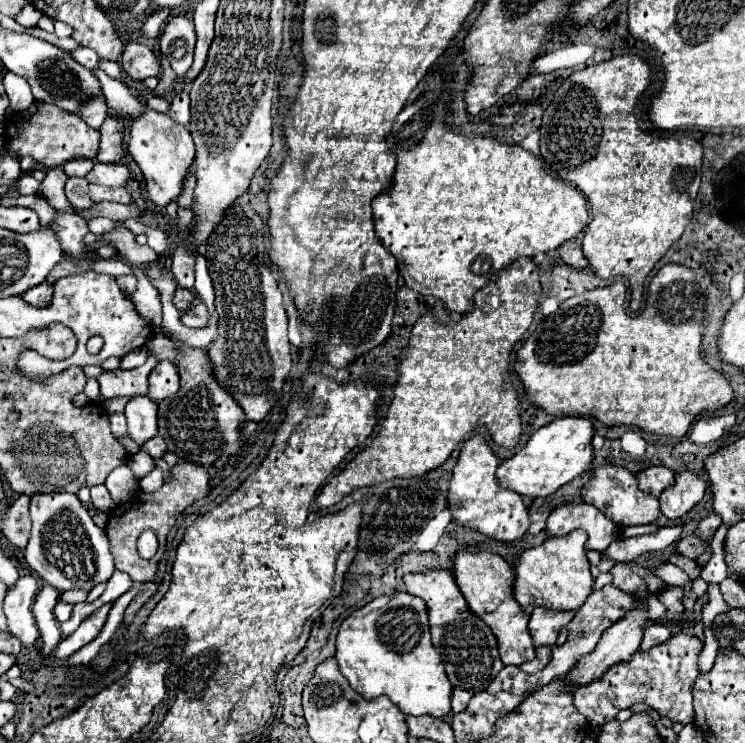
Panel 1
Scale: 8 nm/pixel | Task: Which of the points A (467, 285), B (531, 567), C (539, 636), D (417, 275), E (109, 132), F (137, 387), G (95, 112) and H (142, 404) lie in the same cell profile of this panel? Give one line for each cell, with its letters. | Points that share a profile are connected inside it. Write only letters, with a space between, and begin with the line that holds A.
A D
B
C
E
F
G
H

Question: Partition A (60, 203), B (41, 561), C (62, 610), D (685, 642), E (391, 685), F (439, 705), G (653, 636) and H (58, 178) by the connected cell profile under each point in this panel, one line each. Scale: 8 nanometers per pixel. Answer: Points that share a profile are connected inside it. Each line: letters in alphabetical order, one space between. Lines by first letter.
A H
B
C
D
E F
G

